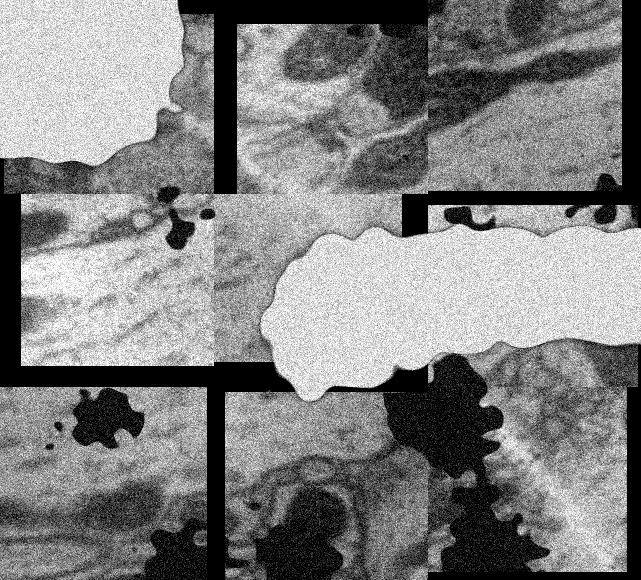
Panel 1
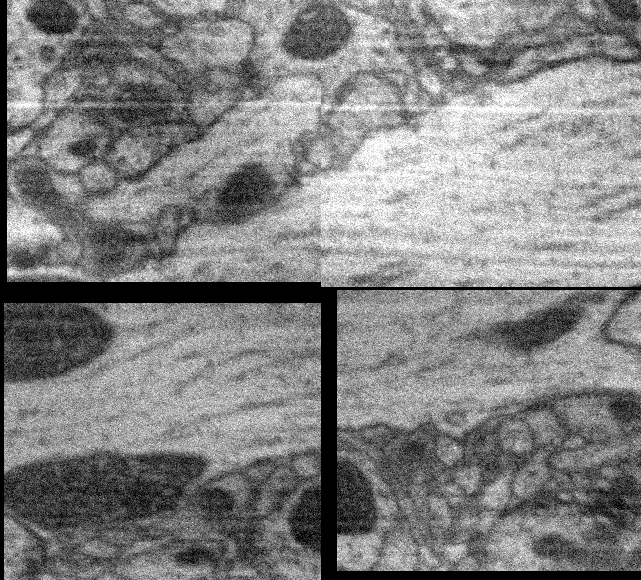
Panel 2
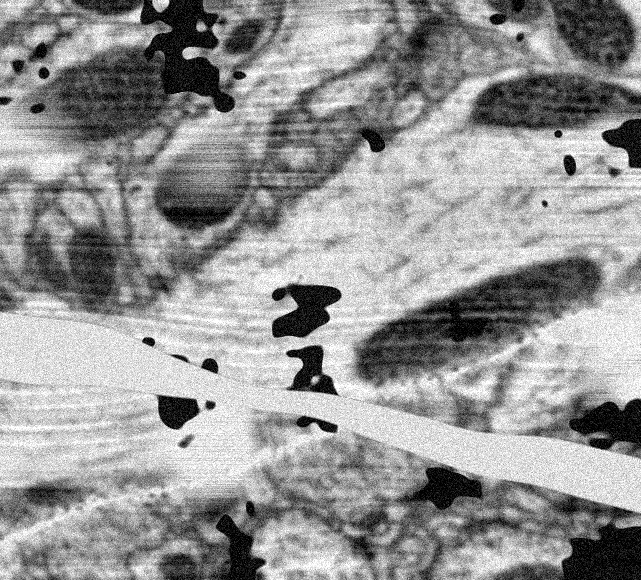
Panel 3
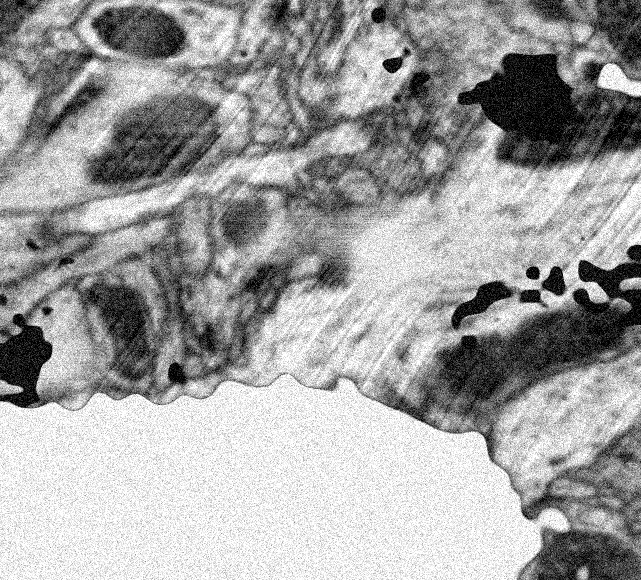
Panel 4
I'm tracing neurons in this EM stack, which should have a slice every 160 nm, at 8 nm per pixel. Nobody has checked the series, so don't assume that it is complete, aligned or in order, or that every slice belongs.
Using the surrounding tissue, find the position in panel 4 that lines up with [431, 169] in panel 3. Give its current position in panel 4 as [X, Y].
[469, 189]

